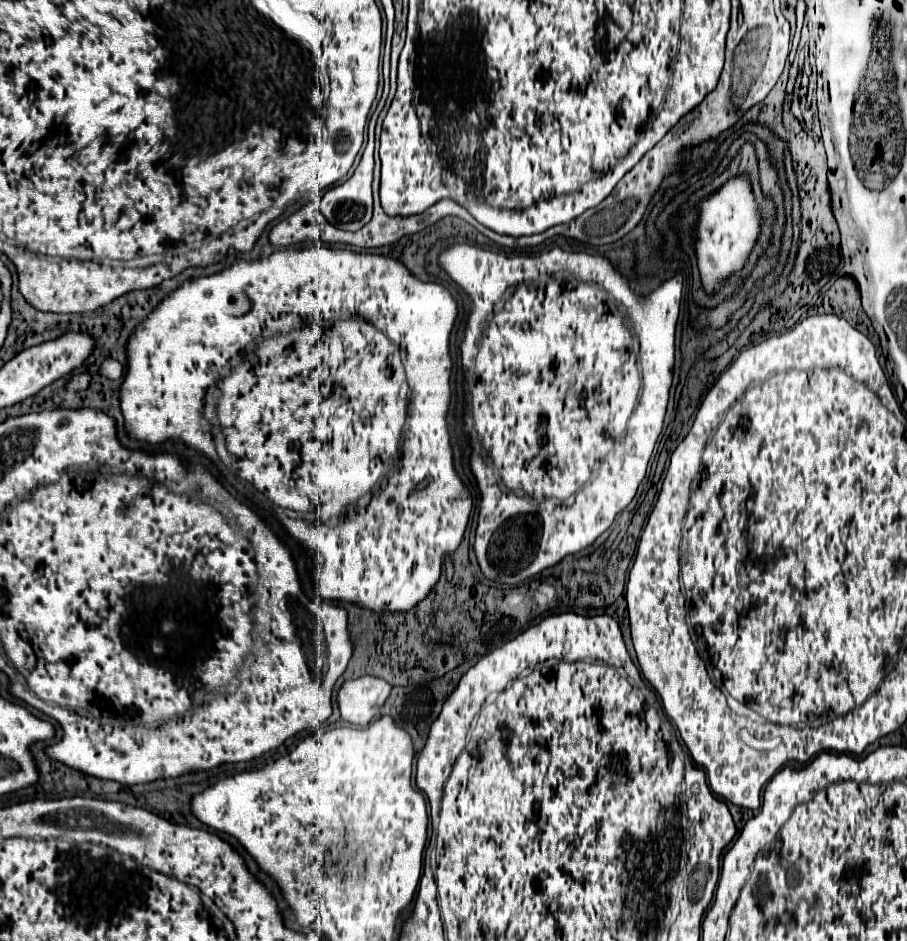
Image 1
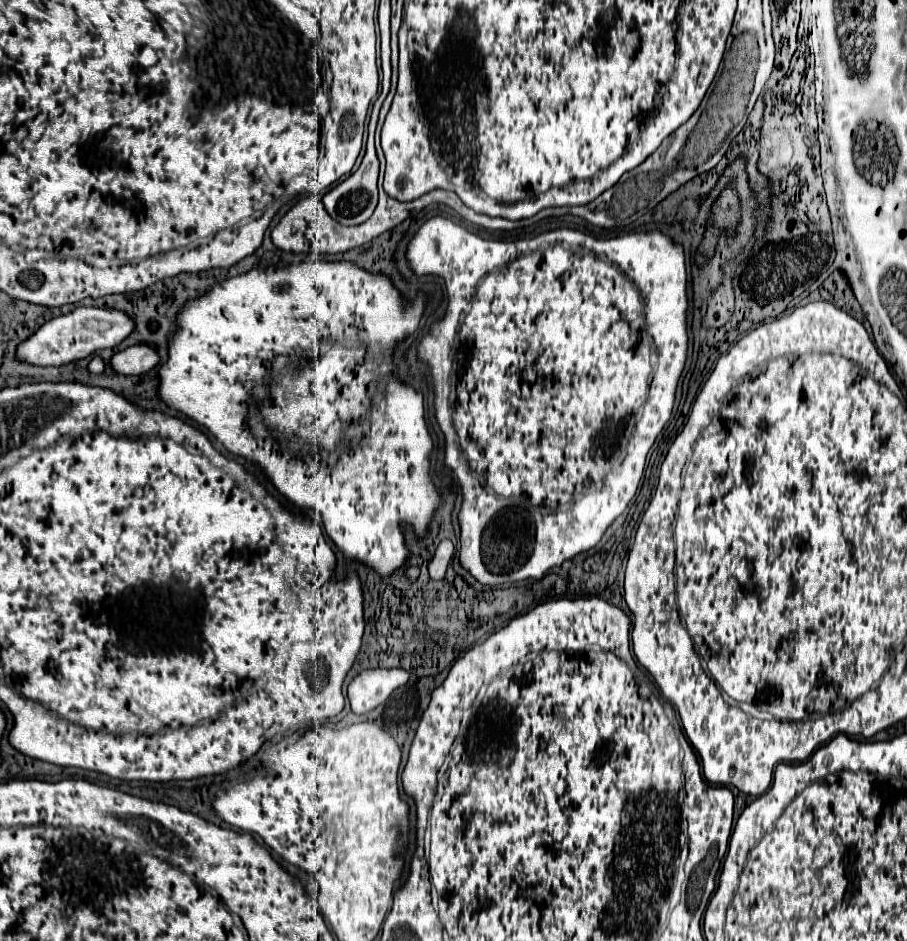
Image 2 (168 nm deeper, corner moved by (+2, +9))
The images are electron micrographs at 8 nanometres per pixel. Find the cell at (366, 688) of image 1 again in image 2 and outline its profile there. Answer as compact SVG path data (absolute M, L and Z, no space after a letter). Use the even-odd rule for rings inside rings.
M396 668L362 670L348 686L348 700L354 714L366 714L388 700L388 696L408 682L410 674Z

